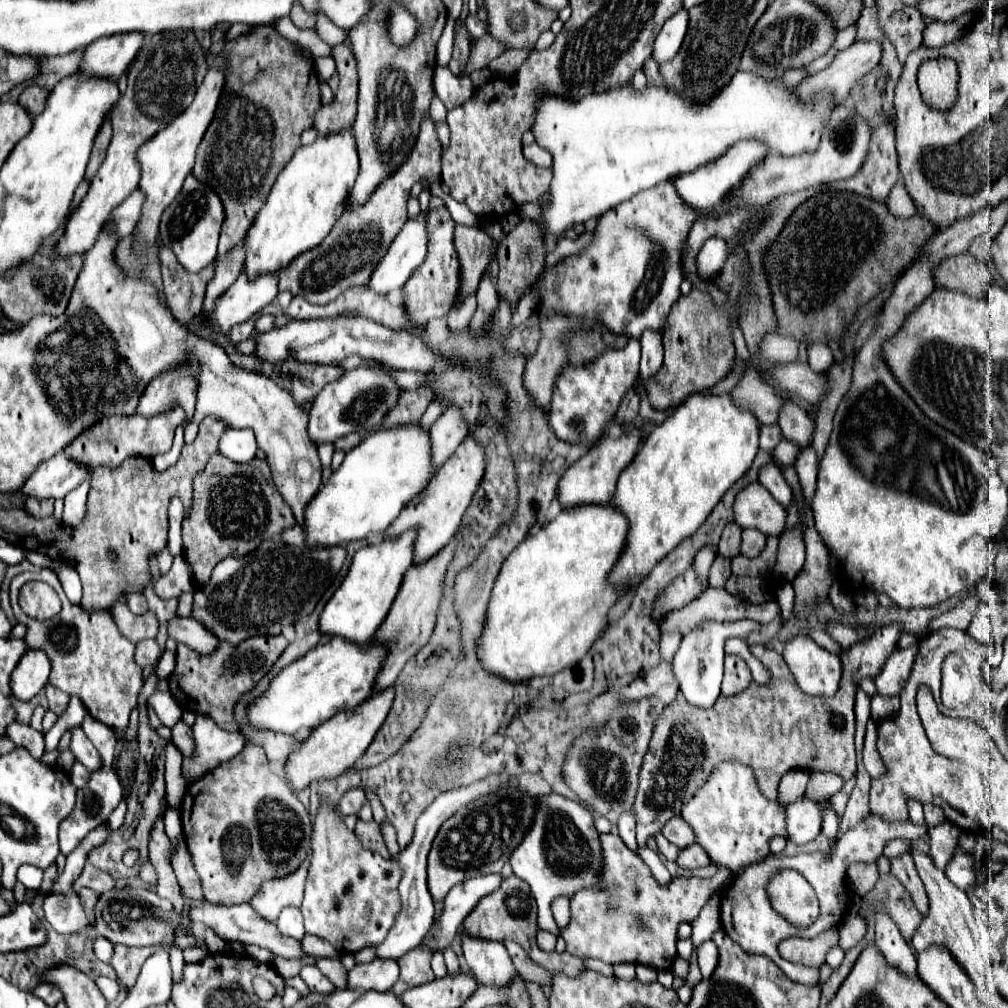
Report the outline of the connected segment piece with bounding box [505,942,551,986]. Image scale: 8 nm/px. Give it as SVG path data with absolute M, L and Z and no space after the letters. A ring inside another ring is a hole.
M505 942L507 950L511 952L511 960L513 964L517 966L517 972L525 978L525 980L531 980L531 982L537 982L539 986L545 986L545 984L551 984L551 974L547 970L543 970L539 964L535 964L527 952L517 944L517 942Z

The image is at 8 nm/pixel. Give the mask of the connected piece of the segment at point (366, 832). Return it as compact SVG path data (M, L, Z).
M357 820L355 834L357 834L359 842L361 842L365 848L379 852L383 858L389 858L389 852L387 852L387 848L385 848L383 836L381 836L381 830L379 830L379 826L377 826L375 822L363 822L363 820Z

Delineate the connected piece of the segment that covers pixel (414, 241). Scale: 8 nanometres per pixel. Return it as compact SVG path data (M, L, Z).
M421 180L423 184L423 192L419 194L419 202L421 202L421 216L417 220L409 220L403 230L395 236L395 240L391 242L387 254L383 256L383 260L377 264L377 268L373 270L369 282L367 282L367 288L377 292L377 294L391 294L395 290L401 290L405 286L405 282L409 280L411 272L423 262L425 258L425 252L427 252L427 232L425 232L425 212L427 212L427 204L429 204L429 198L431 198L431 190L429 190L429 182L427 180Z

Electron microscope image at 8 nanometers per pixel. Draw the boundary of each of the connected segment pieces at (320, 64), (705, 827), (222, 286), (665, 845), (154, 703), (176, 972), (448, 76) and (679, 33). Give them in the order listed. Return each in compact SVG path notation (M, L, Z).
M317 58L315 60L315 70L323 80L329 80L331 74L335 72L335 62L333 58Z
M729 760L729 762L721 762L721 766L715 768L715 774L711 774L711 778L701 786L701 790L695 794L695 798L691 798L691 802L687 802L687 806L683 806L681 816L695 830L695 836L697 836L695 842L699 846L703 846L703 850L709 854L709 858L713 862L727 866L733 874L739 874L745 866L759 862L769 854L769 838L773 838L773 836L787 838L785 810L781 808L781 814L779 814L779 808L781 806L777 802L767 800L759 792L753 770L749 770L749 766Z
M241 244L237 246L237 250L231 250L225 258L219 258L217 274L215 274L213 282L209 282L209 286L207 286L203 312L209 312L211 310L211 302L219 294L223 294L223 290L227 290L227 286L231 286L237 280L237 276L241 274L241 268L243 268L243 260L245 260L245 254L243 254Z
M659 832L655 838L657 838L659 852L661 852L661 854L663 854L667 860L677 860L677 856L679 856L679 852L681 852L681 850L679 850L679 848L675 848L675 846L673 846L669 840L665 840L661 832Z
M155 692L149 700L149 706L157 712L159 720L165 724L165 726L173 726L175 722L179 722L181 714L183 714L183 708L181 704L173 698L171 692Z
M171 948L171 970L173 970L173 982L179 982L183 976L183 954L179 948Z
M435 66L433 74L433 88L437 96L443 100L447 110L467 102L473 94L473 82L469 76L453 76L449 66Z
M679 10L675 16L671 16L661 32L655 38L655 48L653 48L653 58L657 64L669 62L673 60L673 56L679 52L683 38L687 34L687 26L689 26L689 12L687 10Z

